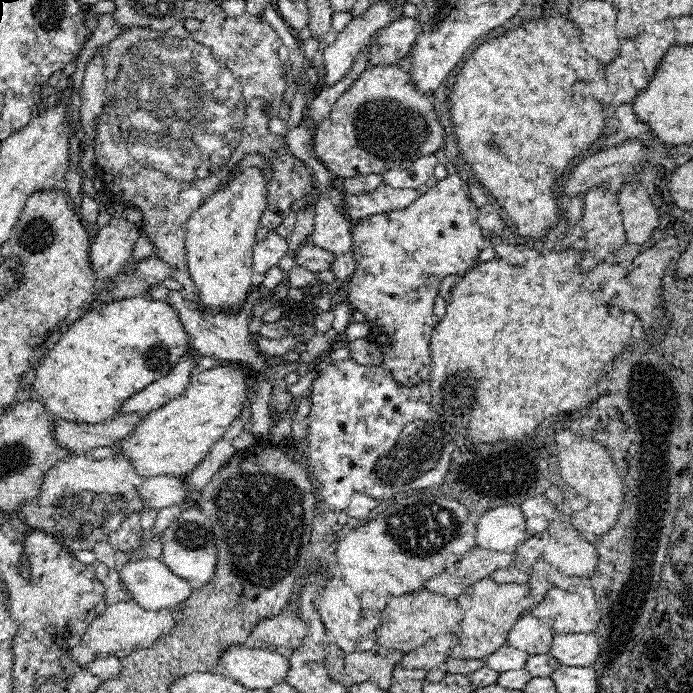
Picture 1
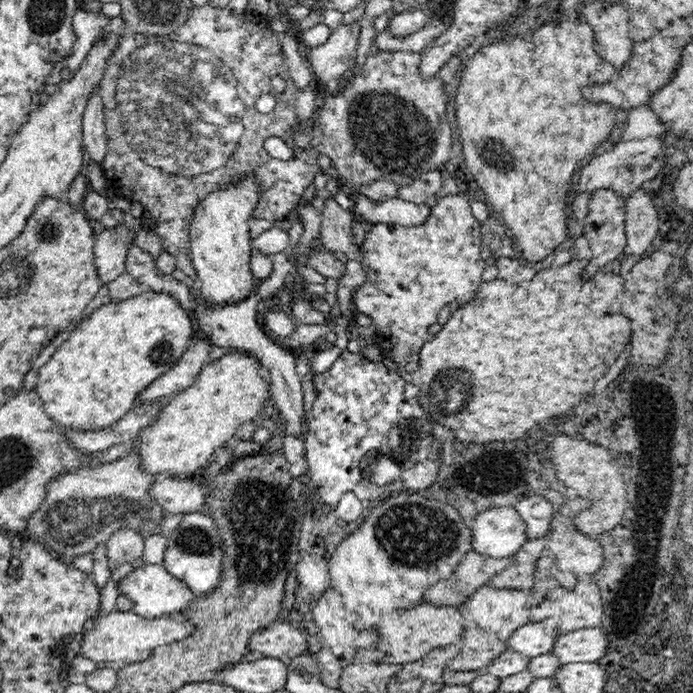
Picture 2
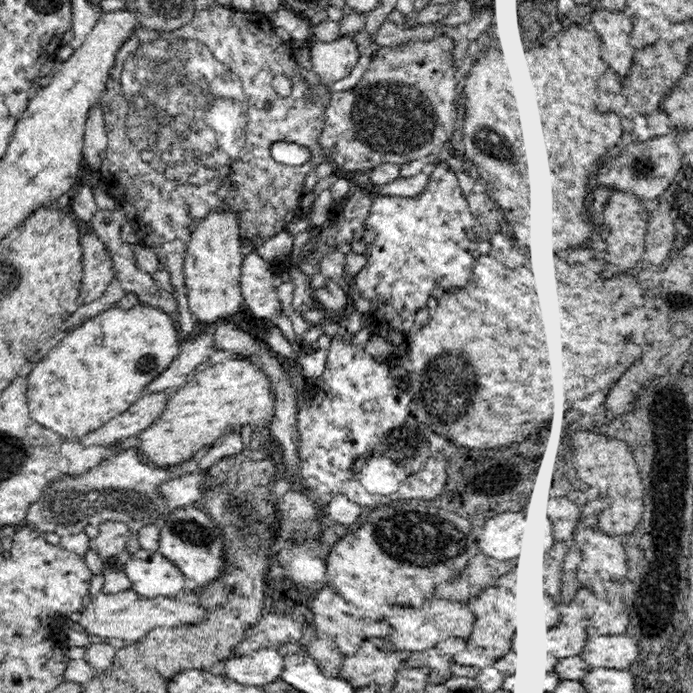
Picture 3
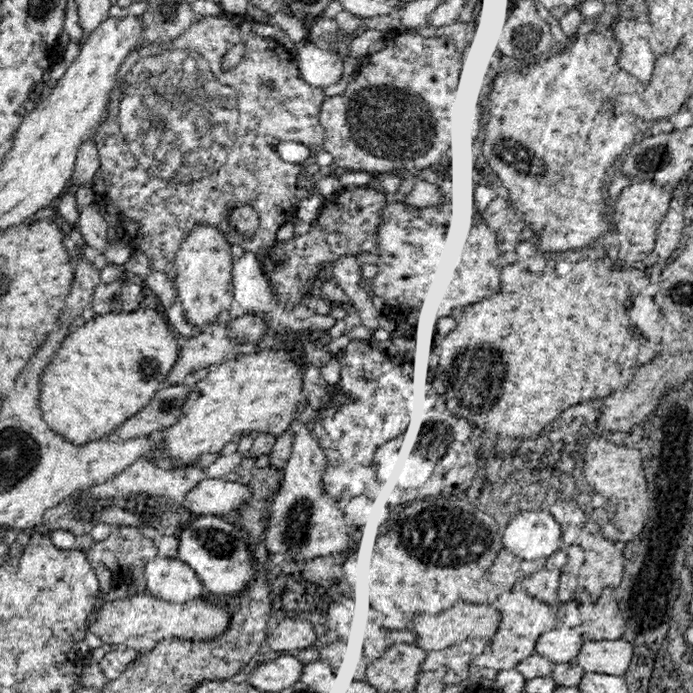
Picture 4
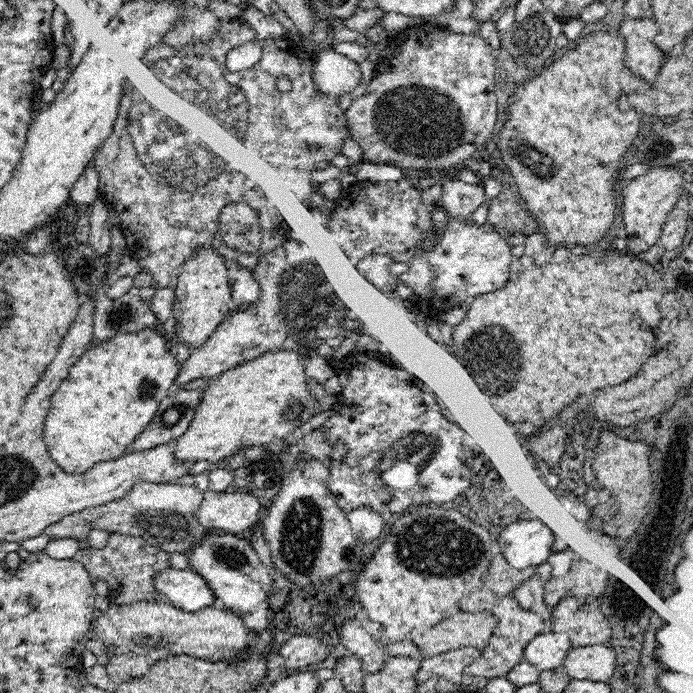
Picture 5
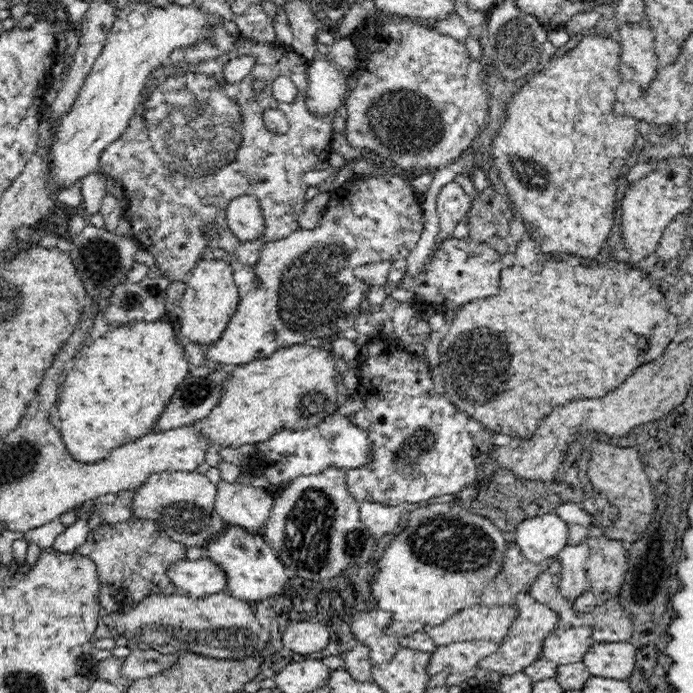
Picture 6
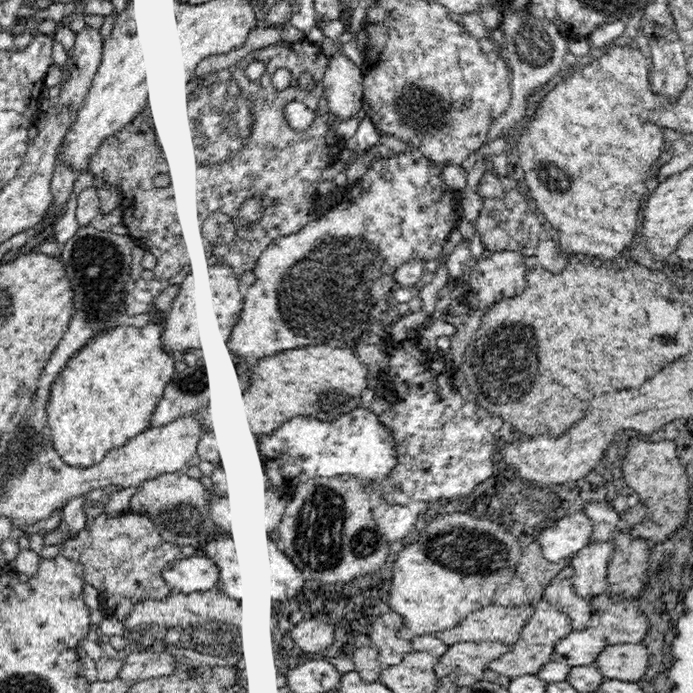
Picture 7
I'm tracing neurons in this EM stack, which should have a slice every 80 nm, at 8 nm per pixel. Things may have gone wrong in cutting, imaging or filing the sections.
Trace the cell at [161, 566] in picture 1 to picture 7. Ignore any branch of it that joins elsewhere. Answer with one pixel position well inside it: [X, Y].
[199, 574]

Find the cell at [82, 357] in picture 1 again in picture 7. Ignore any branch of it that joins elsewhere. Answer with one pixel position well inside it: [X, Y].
[108, 393]

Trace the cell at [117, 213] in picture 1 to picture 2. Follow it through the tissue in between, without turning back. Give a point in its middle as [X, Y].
[112, 248]

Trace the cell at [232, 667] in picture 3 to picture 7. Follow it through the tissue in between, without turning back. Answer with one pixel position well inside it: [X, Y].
[311, 678]

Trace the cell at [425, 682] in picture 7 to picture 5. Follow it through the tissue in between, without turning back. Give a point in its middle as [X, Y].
[396, 684]

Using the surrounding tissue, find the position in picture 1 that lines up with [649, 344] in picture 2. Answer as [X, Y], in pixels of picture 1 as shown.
[657, 337]

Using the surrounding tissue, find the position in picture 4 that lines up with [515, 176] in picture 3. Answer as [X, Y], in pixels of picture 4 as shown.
[535, 181]

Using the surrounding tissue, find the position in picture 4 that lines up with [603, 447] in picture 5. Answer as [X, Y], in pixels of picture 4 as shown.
[600, 455]

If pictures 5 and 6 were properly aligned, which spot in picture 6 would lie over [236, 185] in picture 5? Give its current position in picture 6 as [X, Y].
[246, 179]

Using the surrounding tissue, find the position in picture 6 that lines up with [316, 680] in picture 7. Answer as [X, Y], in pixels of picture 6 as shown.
[313, 682]

